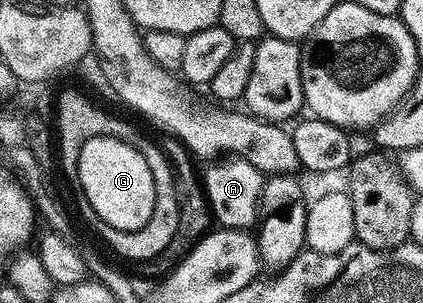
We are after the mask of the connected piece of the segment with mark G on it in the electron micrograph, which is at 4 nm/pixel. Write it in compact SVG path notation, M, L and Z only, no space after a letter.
M103 134L87 139L78 156L77 178L78 186L84 189L83 201L88 202L94 212L105 224L114 231L137 231L148 223L154 212L154 176L146 160L131 144L122 139L114 139Z

